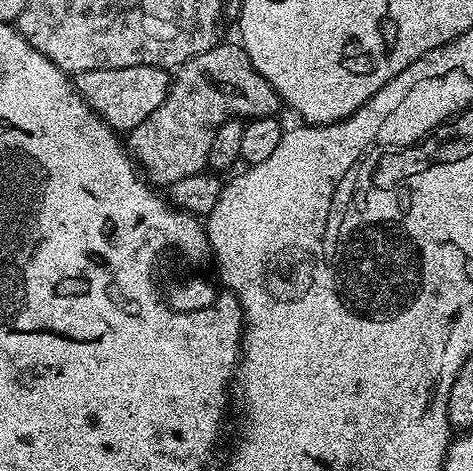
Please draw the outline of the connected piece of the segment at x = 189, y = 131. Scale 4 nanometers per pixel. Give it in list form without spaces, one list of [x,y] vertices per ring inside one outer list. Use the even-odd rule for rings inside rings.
[[[218,43],[195,55],[190,61],[183,62],[176,73],[167,99],[163,99],[163,103],[155,107],[155,111],[151,111],[151,115],[147,115],[147,119],[143,119],[139,127],[128,130],[127,133],[127,148],[134,162],[139,166],[140,172],[157,187],[168,187],[171,183],[179,183],[179,179],[187,179],[187,175],[202,172],[209,164],[211,138],[225,121],[271,117],[280,114],[280,109],[283,109],[280,95],[273,90],[271,83],[267,83],[267,79],[263,79],[263,75],[259,75],[259,71],[253,69],[253,64],[249,62],[249,57],[240,44]]]

